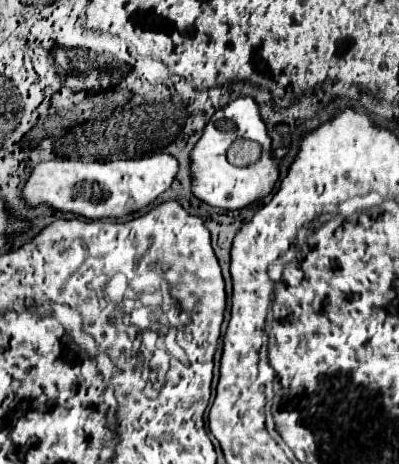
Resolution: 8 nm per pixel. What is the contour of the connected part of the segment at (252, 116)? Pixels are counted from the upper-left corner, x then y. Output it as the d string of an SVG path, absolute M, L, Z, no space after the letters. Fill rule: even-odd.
M238 97L212 115L202 131L202 137L190 151L190 179L194 197L220 209L242 209L272 191L278 179L278 163L270 157L270 137L252 97ZM240 137L252 139L262 147L260 159L248 167L234 167L226 161L226 149Z

